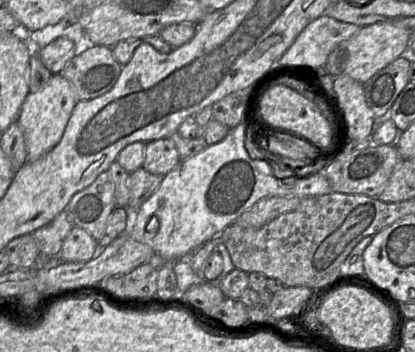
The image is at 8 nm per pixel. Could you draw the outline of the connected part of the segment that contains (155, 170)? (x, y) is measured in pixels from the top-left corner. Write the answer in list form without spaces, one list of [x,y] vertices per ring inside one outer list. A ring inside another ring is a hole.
[[[169,137],[146,143],[142,166],[146,171],[164,177],[177,167],[180,161],[176,145]]]

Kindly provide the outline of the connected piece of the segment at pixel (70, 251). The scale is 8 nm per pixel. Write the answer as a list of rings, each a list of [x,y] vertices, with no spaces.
[[[74,226],[58,255],[61,262],[87,262],[99,251],[99,244],[86,230]]]

